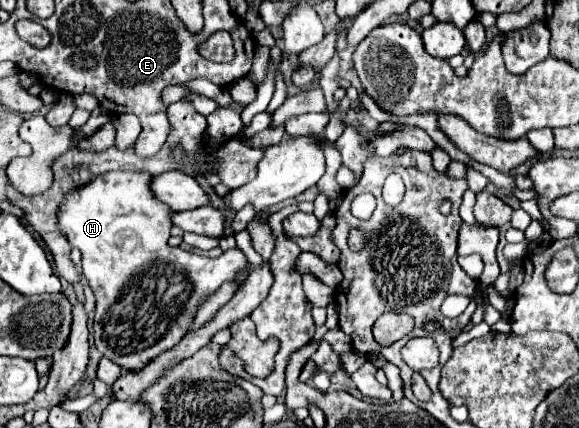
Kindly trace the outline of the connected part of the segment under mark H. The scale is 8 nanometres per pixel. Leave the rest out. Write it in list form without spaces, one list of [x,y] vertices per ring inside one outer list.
[[[111,171],[97,177],[91,185],[69,193],[59,211],[59,227],[71,245],[81,249],[83,275],[95,293],[95,347],[125,371],[141,371],[151,359],[173,349],[185,337],[187,325],[191,325],[191,317],[195,317],[195,309],[199,309],[203,297],[207,297],[211,289],[219,289],[227,277],[235,277],[243,265],[249,265],[247,257],[239,249],[231,249],[217,259],[209,259],[181,251],[179,247],[169,247],[167,239],[173,227],[173,211],[153,195],[151,181],[153,175],[149,171]]]

